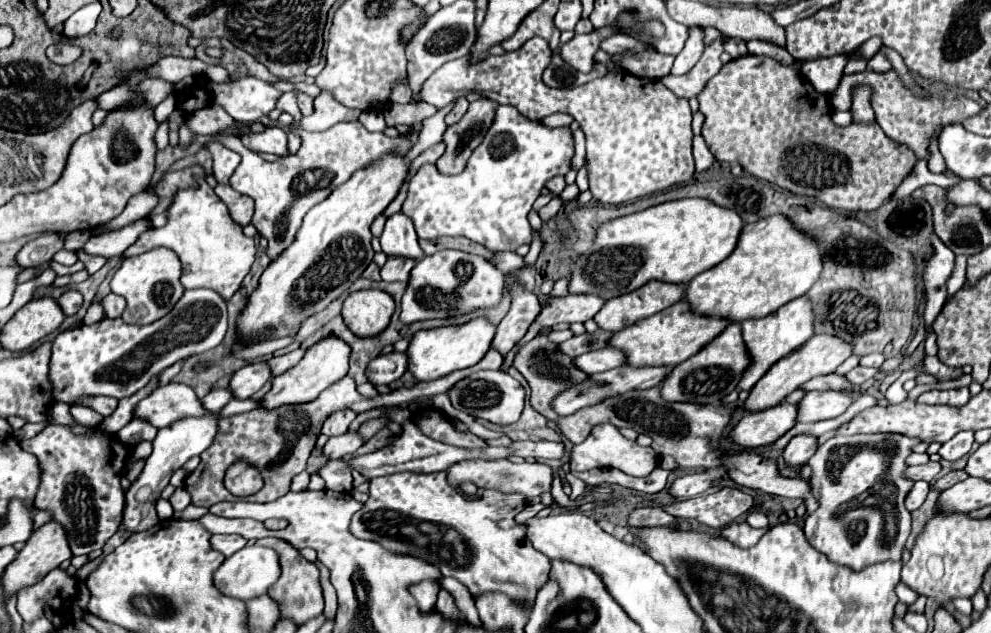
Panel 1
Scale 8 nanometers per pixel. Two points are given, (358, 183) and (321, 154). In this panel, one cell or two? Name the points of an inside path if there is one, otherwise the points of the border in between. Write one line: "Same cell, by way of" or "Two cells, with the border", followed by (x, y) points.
Two cells, with the border (320, 204), (325, 198), (329, 197), (329, 194), (337, 186), (347, 182), (356, 171), (366, 168), (367, 164), (374, 163), (375, 160), (386, 155)

